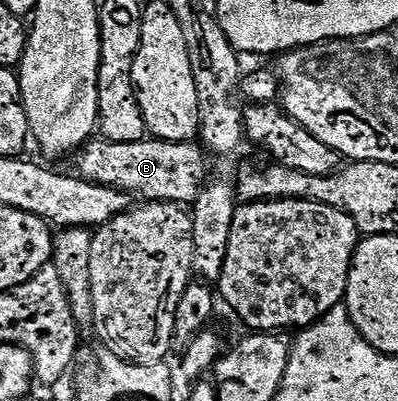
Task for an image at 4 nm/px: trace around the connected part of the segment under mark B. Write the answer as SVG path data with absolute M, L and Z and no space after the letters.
M95 137L83 144L73 162L79 166L78 178L87 183L112 187L132 197L140 195L143 201L191 205L196 199L198 183L207 175L203 155L204 148L195 141L174 143L144 137L135 143L111 143L108 139Z

